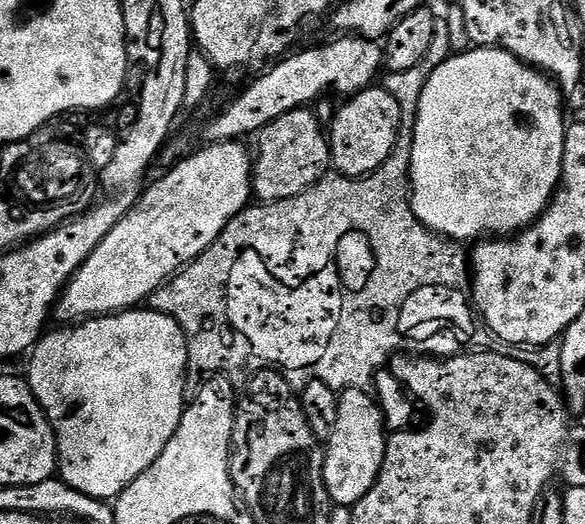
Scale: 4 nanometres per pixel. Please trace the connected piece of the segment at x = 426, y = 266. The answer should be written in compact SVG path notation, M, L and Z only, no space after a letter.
M446 19L435 21L433 30L433 46L425 53L425 58L413 66L413 70L404 72L387 72L385 87L393 98L397 98L397 106L401 106L401 126L395 148L389 158L375 172L368 176L352 178L338 174L328 174L321 177L313 187L297 194L293 198L285 198L281 202L265 204L256 203L237 213L225 226L225 230L191 264L187 265L178 276L172 276L170 281L158 288L149 298L149 307L152 312L160 312L172 316L181 326L187 339L187 370L188 373L199 375L199 378L210 378L216 374L226 376L236 386L246 385L247 381L257 372L268 370L282 370L284 373L307 373L310 379L320 380L330 388L342 390L344 388L372 387L375 375L388 367L391 357L400 354L418 354L423 358L446 358L458 356L464 351L467 339L475 332L477 316L473 309L471 295L471 274L469 271L469 252L462 243L452 242L426 228L417 218L411 205L411 151L413 150L413 134L415 133L415 115L421 102L421 94L437 66L441 66L452 55L449 42L449 26Z

